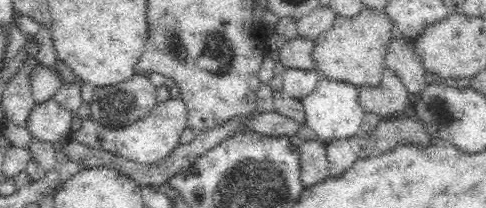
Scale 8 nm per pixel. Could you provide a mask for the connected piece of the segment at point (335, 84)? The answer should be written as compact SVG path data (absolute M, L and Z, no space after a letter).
M320 75L317 86L301 100L306 111L306 125L323 141L347 139L361 127L364 107L360 104L358 88L353 83Z

